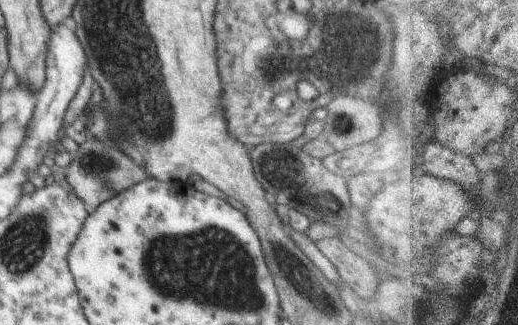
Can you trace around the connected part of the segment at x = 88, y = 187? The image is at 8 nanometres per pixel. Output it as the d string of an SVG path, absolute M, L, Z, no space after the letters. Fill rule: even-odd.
M88 137L84 143L78 145L72 162L65 169L65 176L67 183L75 189L75 194L82 198L89 210L149 177L141 166L115 147L109 139L97 140L93 137Z

